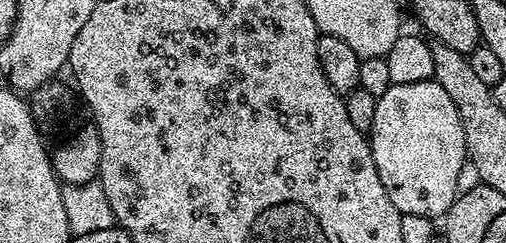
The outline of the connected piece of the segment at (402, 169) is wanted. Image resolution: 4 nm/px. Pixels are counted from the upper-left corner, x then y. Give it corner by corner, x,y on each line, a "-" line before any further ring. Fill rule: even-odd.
432,79
406,85
390,85
386,93
377,99
375,123
367,140
373,149
375,167
379,171
379,179
383,179
387,199
391,199
391,203
395,203
402,214
444,218
445,212
458,195
461,168
467,165
463,127
459,111
455,111
455,103
451,103
451,95
447,95
447,91
443,91
443,87
439,87

